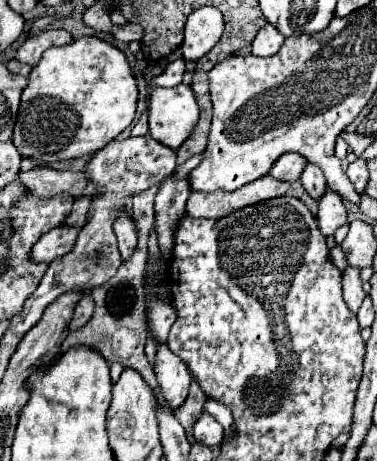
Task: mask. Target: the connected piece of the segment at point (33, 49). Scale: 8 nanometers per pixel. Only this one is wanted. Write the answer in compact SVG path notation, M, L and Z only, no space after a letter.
M64 29L42 31L42 33L30 37L26 43L20 45L20 49L16 51L16 59L22 63L28 63L28 65L36 65L46 49L62 47L62 45L68 45L70 41L72 41L72 35Z

